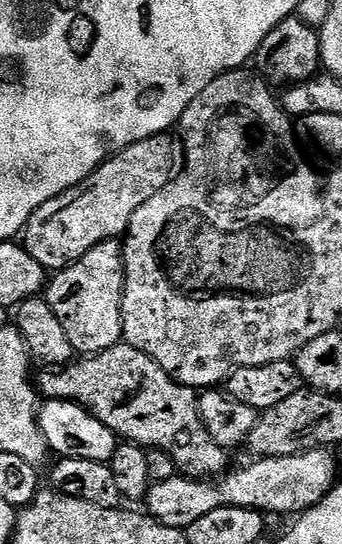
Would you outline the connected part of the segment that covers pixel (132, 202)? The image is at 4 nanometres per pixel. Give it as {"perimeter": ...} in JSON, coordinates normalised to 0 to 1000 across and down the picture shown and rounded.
{"perimeter":[[[480,246],[389,261],[389,268],[313,289],[284,314],[249,325],[219,346],[205,346],[199,353],[181,353],[167,364],[132,371],[132,379],[120,379],[91,395],[64,423],[61,447],[70,460],[96,467],[96,474],[108,474],[126,493],[170,496],[196,493],[249,467],[260,467],[272,452],[357,436],[389,393],[401,393],[401,386],[412,386],[412,379],[424,379],[424,371],[436,371],[436,364],[447,364],[447,357],[459,357],[459,349],[480,346],[500,331],[518,307],[518,265],[494,252],[497,248]]]}

